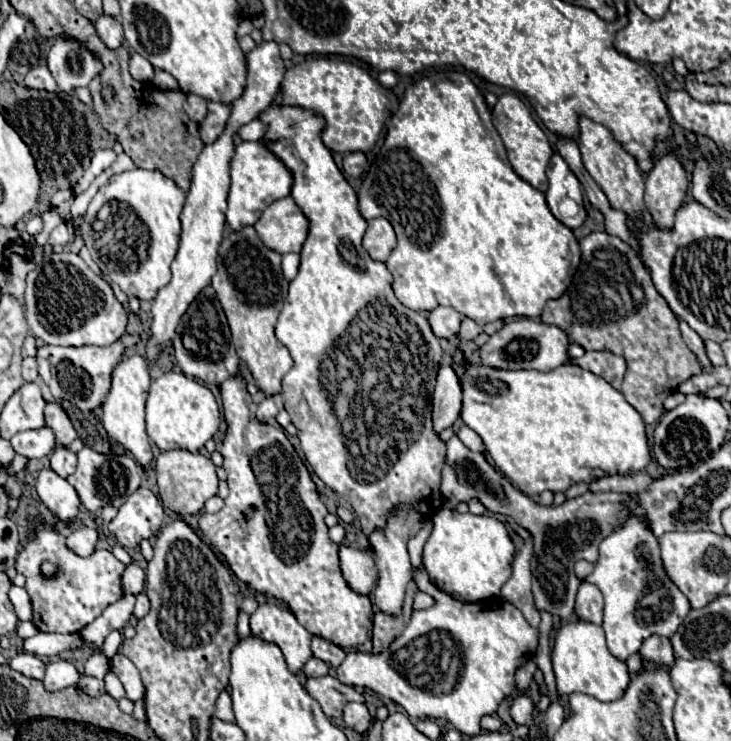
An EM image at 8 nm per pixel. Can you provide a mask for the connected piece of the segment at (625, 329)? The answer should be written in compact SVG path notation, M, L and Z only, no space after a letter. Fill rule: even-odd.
M590 233L580 241L582 261L574 273L574 279L566 293L558 299L550 299L542 311L542 321L548 325L558 325L568 333L568 337L582 345L586 351L612 351L616 355L622 355L628 363L628 371L622 383L622 395L626 401L642 415L644 423L656 425L660 415L664 413L662 399L676 391L680 383L684 383L688 377L702 373L694 353L688 349L680 335L678 319L670 311L668 303L660 297L660 293L654 289L650 273L646 271L644 263L624 243L620 237L608 235L608 233Z

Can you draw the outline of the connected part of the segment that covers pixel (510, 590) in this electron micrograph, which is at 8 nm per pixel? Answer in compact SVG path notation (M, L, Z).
M528 539L524 543L524 547L514 557L512 575L502 587L502 599L512 603L514 607L518 607L532 627L538 627L540 625L540 613L536 611L536 605L532 599L530 559L532 559L532 541Z

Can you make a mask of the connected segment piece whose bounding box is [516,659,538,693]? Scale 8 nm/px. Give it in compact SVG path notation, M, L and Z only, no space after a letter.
M530 659L530 661L526 661L520 669L518 669L518 673L516 673L516 685L518 685L518 691L520 693L524 693L526 689L528 689L528 685L532 683L532 677L534 677L534 673L536 673L536 663Z

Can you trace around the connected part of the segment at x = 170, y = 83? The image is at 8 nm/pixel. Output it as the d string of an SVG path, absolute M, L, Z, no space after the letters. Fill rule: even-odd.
M156 69L156 77L154 77L154 83L156 83L158 87L162 87L162 89L174 89L174 87L178 87L176 79L174 79L170 73L162 71L162 69Z

